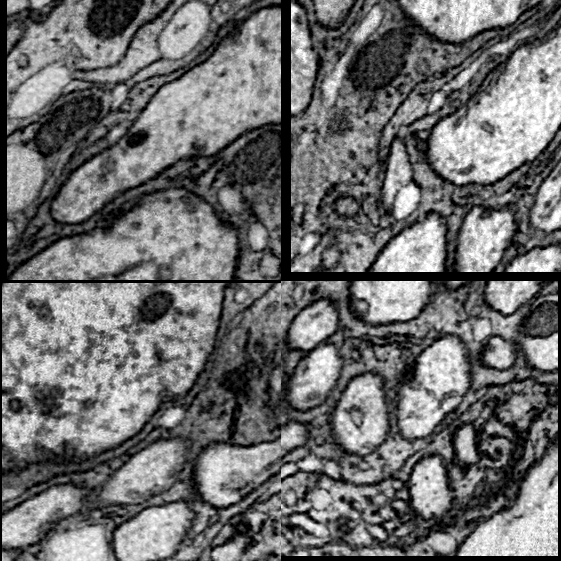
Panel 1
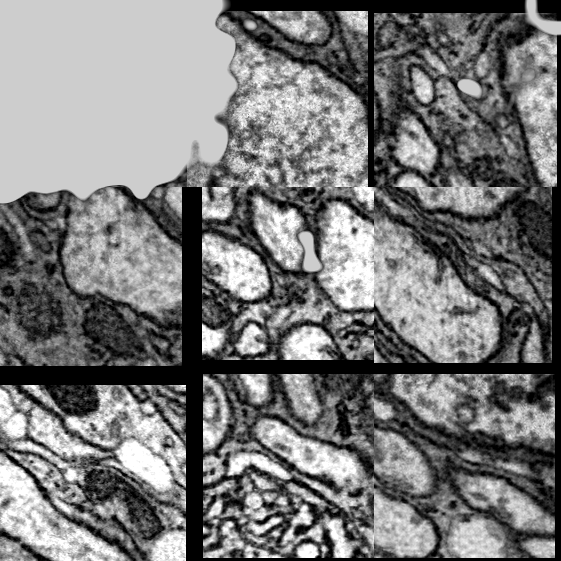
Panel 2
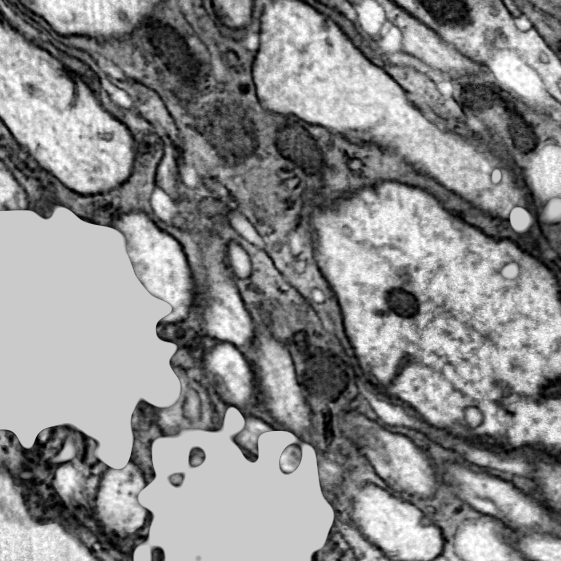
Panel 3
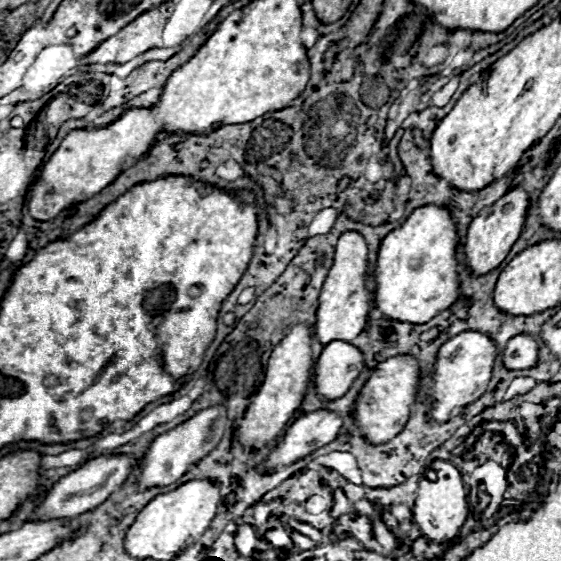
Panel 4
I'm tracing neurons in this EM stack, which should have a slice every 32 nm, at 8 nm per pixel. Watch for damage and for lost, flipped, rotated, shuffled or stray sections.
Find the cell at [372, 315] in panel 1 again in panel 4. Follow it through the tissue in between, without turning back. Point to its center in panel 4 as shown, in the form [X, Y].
[418, 271]

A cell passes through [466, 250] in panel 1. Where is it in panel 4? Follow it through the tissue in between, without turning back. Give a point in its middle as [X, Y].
[490, 237]

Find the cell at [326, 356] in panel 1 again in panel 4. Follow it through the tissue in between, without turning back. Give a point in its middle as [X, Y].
[340, 362]

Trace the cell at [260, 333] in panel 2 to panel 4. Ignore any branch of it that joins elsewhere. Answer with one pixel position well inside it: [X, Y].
[521, 352]

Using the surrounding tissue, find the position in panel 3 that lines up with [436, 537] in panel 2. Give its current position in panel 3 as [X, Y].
[443, 541]

